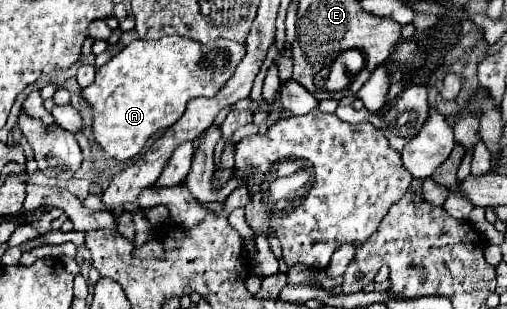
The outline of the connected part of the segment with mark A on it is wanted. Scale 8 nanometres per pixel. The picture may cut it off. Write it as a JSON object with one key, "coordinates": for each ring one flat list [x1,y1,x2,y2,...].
{"coordinates":[[167,36,161,40,135,40,129,46,125,46,115,58,111,58,107,64,97,68,95,82,87,88,81,88,81,100,85,100,93,110,93,138,95,142,113,158,117,160,131,160,135,158,143,146,147,144,149,136,169,128,175,124,185,104,197,96,211,98,219,92,221,86,231,78,237,64,241,62,245,54,245,44,231,42,231,40,215,40,209,44,199,44,191,38,183,36]]}

